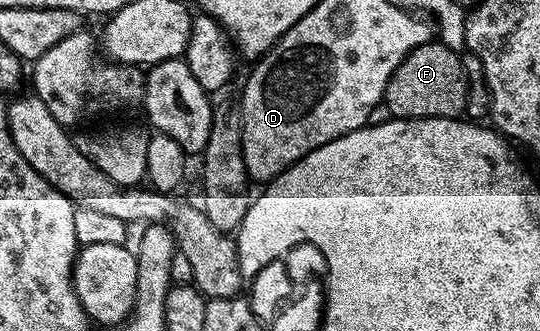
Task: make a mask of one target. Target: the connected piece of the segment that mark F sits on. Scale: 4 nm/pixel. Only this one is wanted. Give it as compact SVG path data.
M430 42L411 50L403 62L391 74L387 82L383 103L389 107L391 114L398 120L418 120L419 118L457 118L465 112L469 97L469 79L465 76L465 67L458 53L451 51L446 44Z

